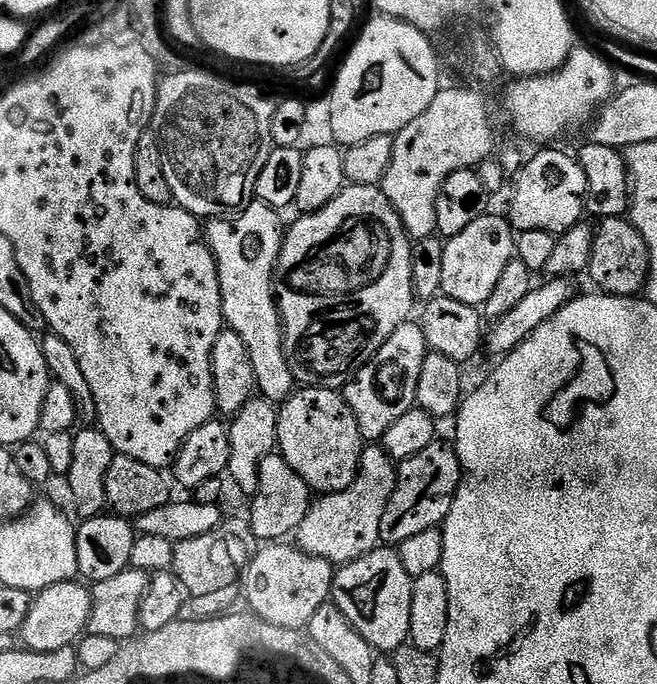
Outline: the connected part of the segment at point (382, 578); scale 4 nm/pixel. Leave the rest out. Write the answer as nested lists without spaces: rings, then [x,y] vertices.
[[[377,546],[373,552],[343,565],[333,575],[330,600],[377,653],[394,654],[409,643],[413,579],[406,574],[406,566],[402,566],[402,558],[395,547]]]

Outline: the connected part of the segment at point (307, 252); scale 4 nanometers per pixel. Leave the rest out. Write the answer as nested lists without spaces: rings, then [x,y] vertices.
[[[348,184],[338,194],[338,198],[334,198],[334,202],[322,206],[322,210],[317,212],[305,212],[296,219],[300,220],[290,224],[284,233],[284,245],[278,254],[274,281],[276,305],[280,308],[280,323],[284,325],[284,353],[297,385],[340,390],[352,381],[352,377],[363,364],[368,364],[374,358],[374,354],[378,354],[378,350],[382,350],[386,338],[390,338],[390,334],[394,334],[394,330],[398,330],[398,326],[409,323],[411,316],[408,315],[411,314],[412,307],[417,307],[418,301],[414,294],[414,274],[410,274],[410,254],[413,241],[402,226],[402,218],[394,210],[394,206],[390,206],[386,194],[379,187]]]

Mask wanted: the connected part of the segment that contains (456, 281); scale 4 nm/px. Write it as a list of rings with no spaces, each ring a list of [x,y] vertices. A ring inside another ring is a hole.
[[[503,215],[500,216],[483,216],[478,218],[478,222],[466,226],[462,234],[447,237],[444,245],[446,255],[442,269],[442,293],[454,298],[454,302],[466,302],[470,306],[480,308],[486,298],[490,298],[498,277],[514,259],[517,233],[511,223]]]

